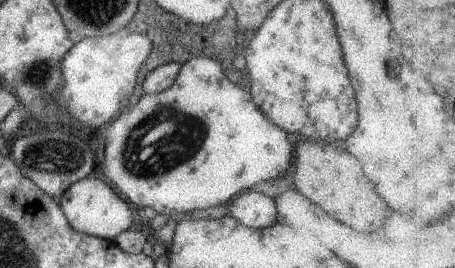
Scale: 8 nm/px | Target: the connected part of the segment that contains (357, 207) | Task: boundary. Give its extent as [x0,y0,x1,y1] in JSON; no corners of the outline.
[293,139,389,232]

